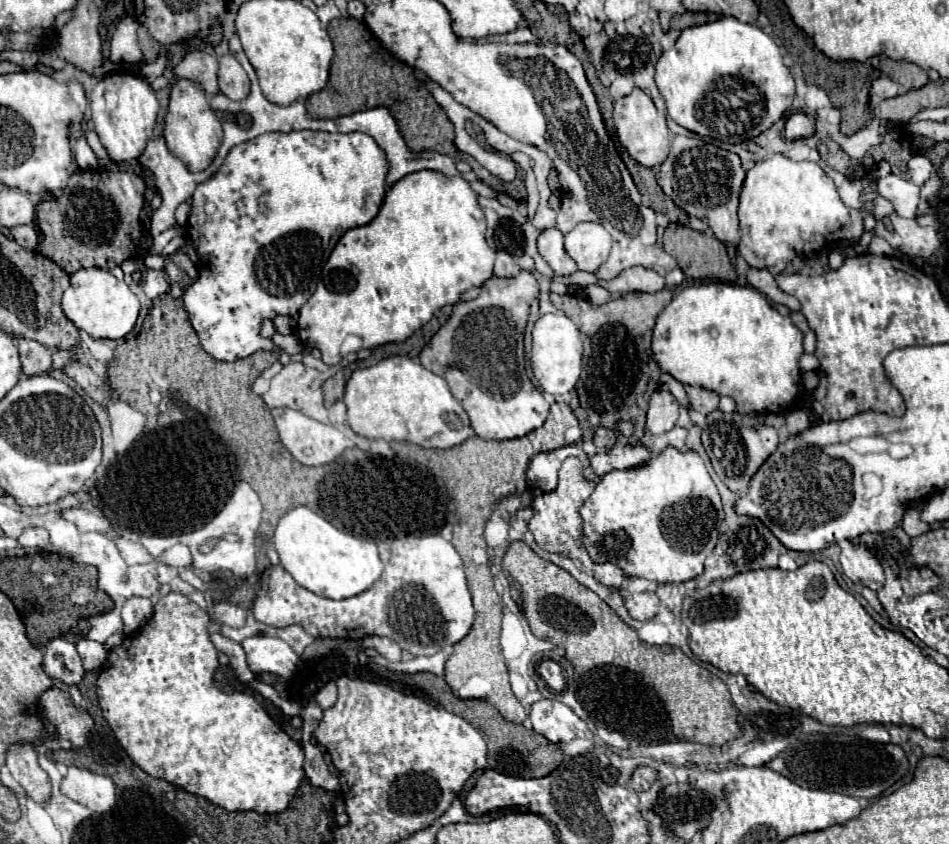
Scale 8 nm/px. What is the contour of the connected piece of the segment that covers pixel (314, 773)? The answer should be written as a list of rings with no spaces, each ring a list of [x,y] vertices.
[[[303,723],[302,745],[305,751],[305,773],[311,781],[311,785],[321,787],[325,791],[337,791],[339,779],[329,773],[329,767],[323,759],[323,753],[311,743],[313,732],[319,723]]]

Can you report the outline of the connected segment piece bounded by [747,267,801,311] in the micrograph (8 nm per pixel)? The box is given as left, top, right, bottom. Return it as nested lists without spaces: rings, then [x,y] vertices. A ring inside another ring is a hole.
[[[749,267],[749,269],[747,269],[747,281],[749,281],[755,289],[759,289],[763,295],[767,295],[771,301],[781,303],[781,305],[785,305],[785,307],[789,307],[789,309],[793,309],[793,311],[799,311],[801,303],[799,303],[793,295],[785,295],[785,293],[777,287],[775,277],[773,277],[767,269],[753,269],[753,267]]]

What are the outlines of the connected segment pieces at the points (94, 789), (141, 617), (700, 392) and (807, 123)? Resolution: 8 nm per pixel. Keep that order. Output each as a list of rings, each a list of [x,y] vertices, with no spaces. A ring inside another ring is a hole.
[[[69,767],[61,783],[61,793],[95,813],[107,813],[115,805],[115,783],[111,777],[95,775],[79,767]]]
[[[131,597],[121,611],[123,623],[125,623],[125,633],[133,633],[149,615],[153,613],[153,603],[145,597]]]
[[[687,385],[685,391],[687,391],[687,397],[689,397],[691,407],[693,407],[695,411],[699,411],[699,413],[705,413],[705,415],[707,415],[707,413],[715,411],[717,405],[719,405],[719,395],[713,393],[713,391],[709,391],[709,389]]]
[[[795,111],[789,115],[783,133],[787,139],[799,139],[813,135],[813,131],[815,131],[815,119],[803,111]]]

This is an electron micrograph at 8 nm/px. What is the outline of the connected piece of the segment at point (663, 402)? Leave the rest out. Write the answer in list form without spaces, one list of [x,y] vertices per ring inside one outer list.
[[[655,391],[649,399],[647,429],[653,435],[661,435],[675,427],[679,417],[679,405],[669,391]]]

